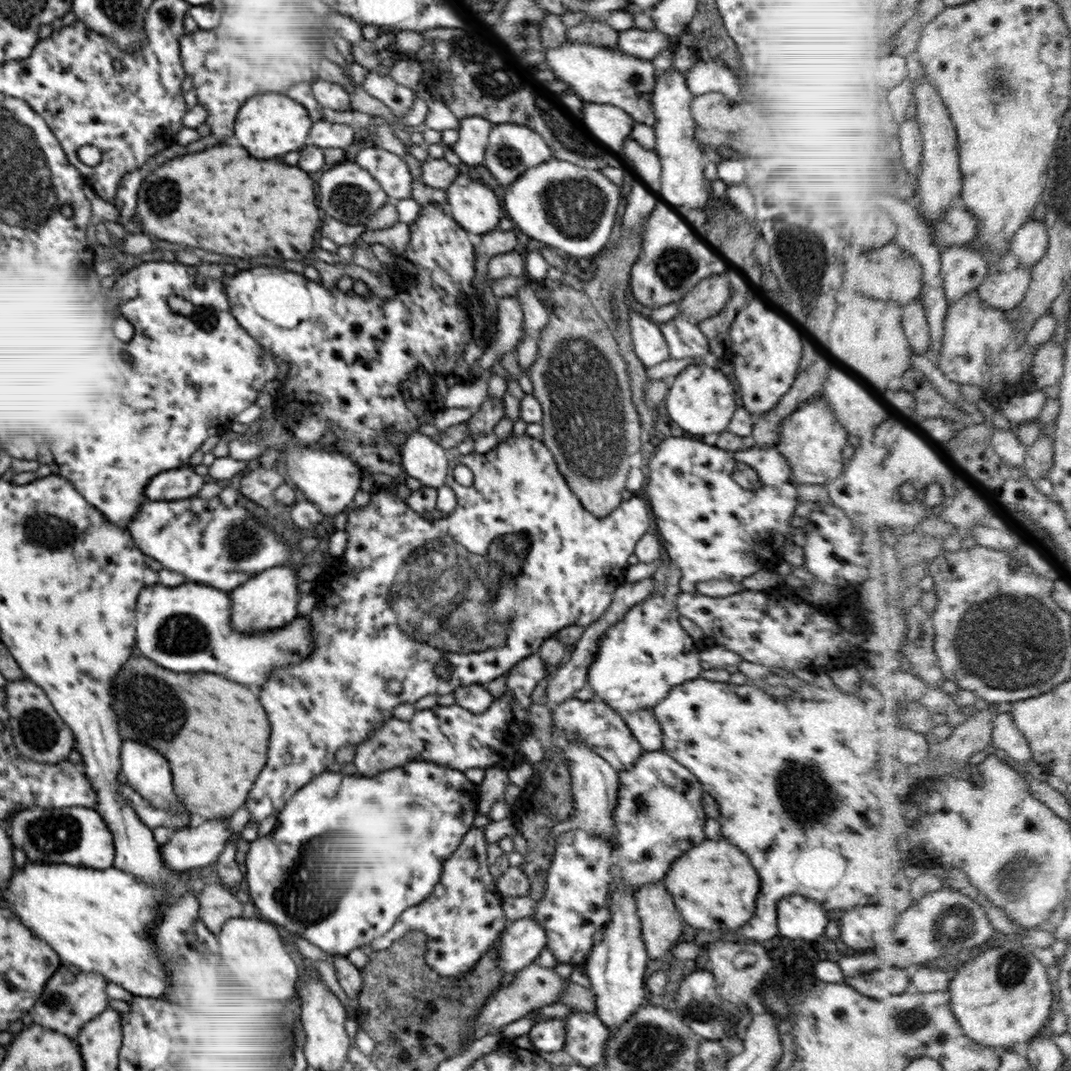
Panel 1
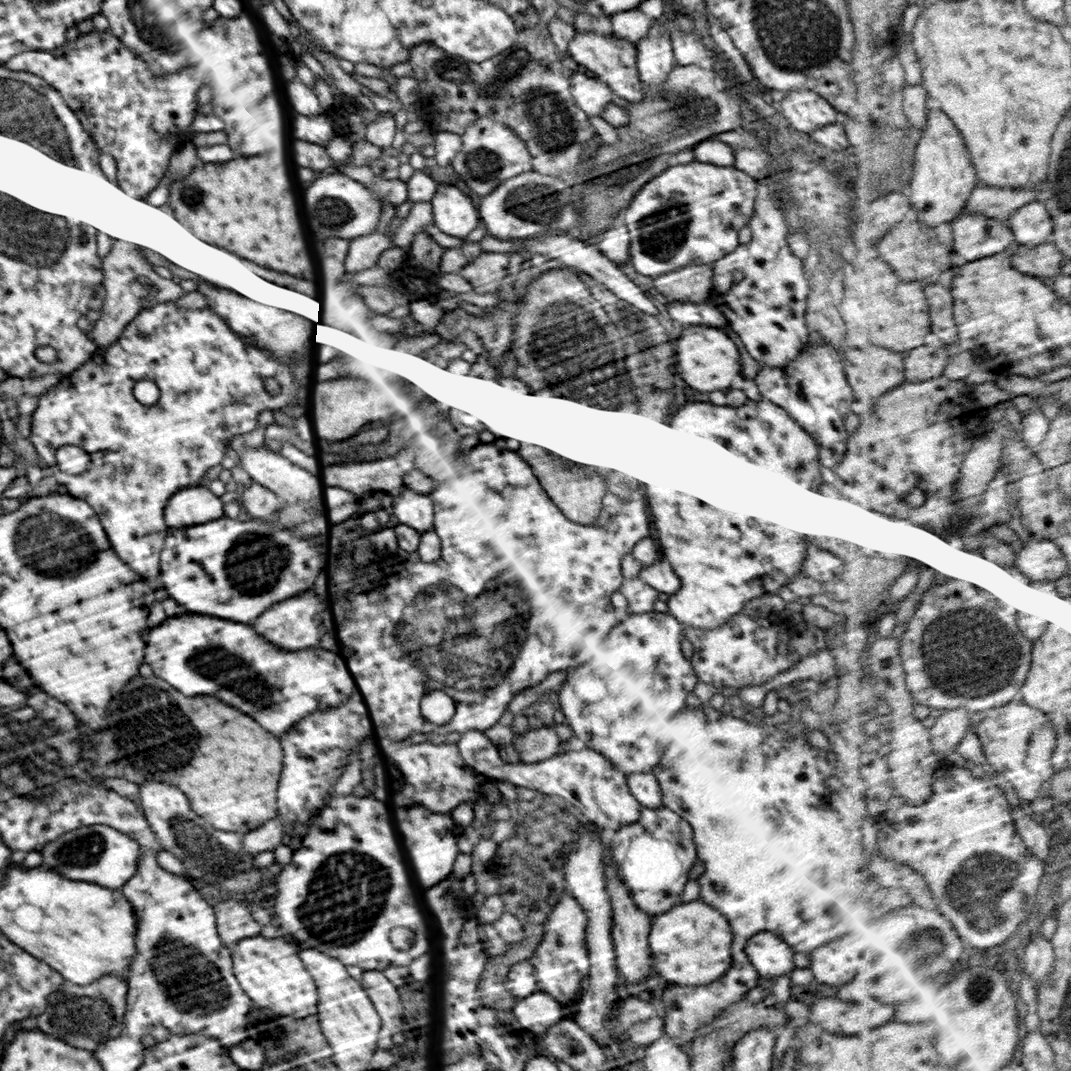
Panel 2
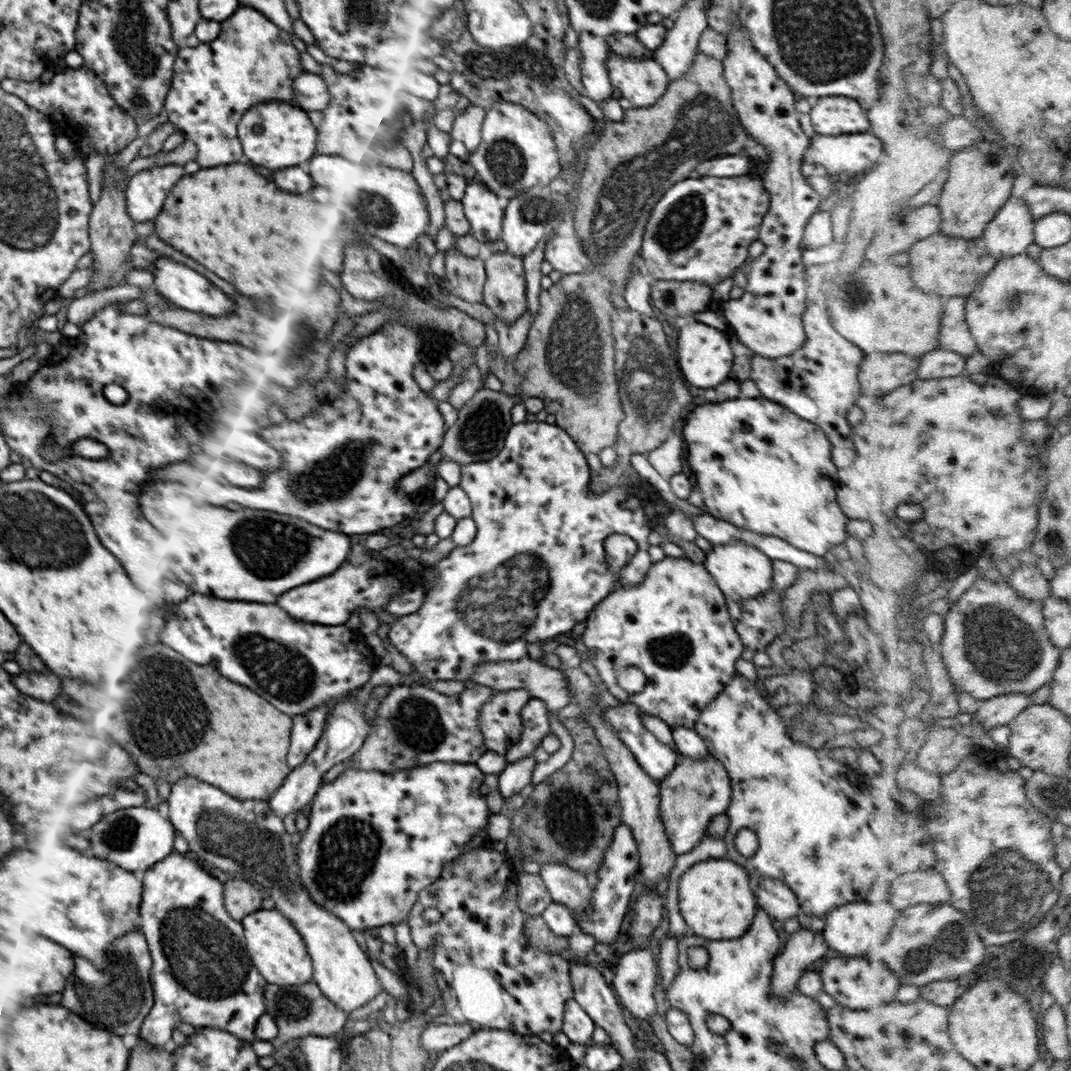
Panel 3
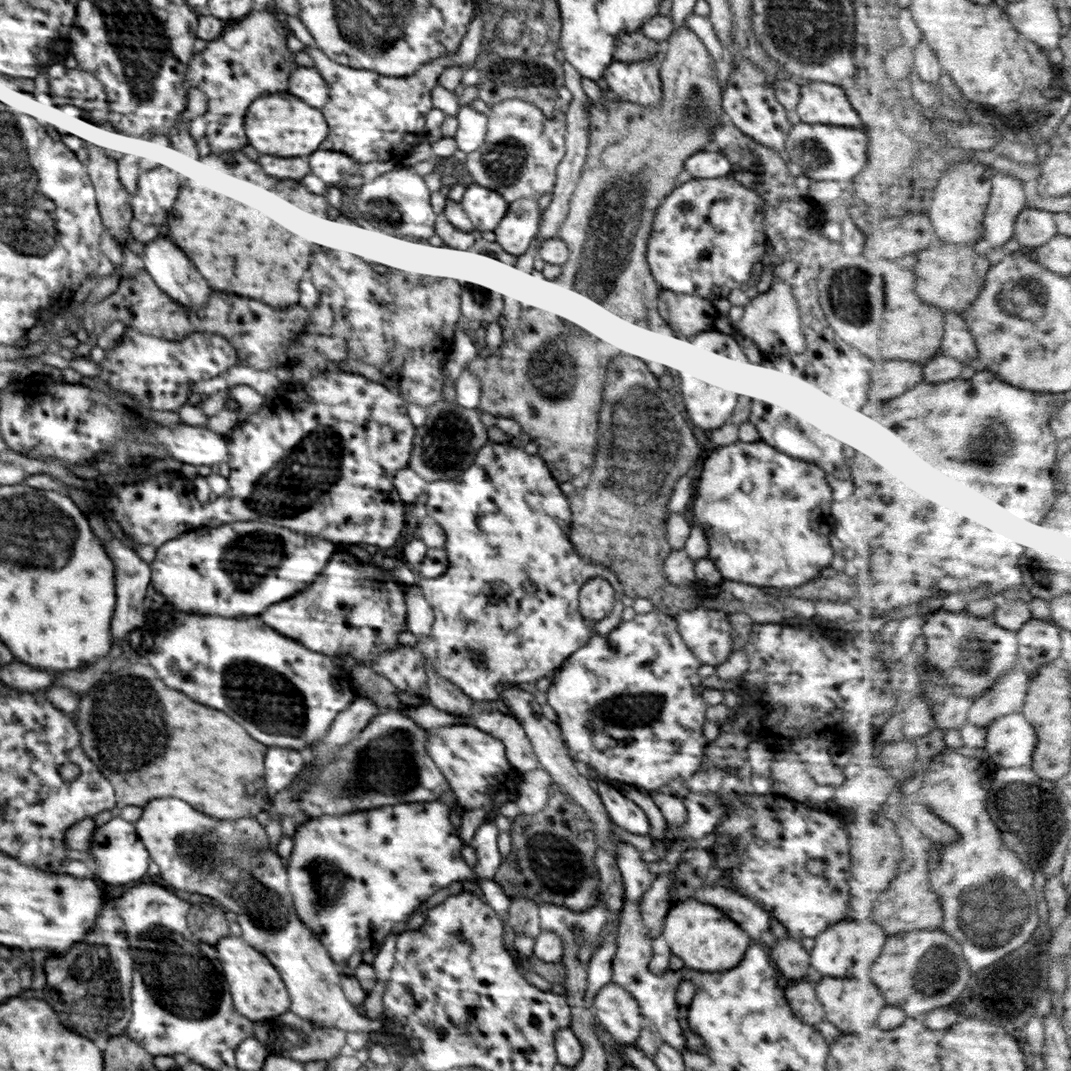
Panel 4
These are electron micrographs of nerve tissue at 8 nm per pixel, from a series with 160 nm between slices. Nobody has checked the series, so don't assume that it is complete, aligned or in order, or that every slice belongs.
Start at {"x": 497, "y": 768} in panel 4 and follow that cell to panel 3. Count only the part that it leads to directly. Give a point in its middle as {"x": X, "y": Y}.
{"x": 501, "y": 715}

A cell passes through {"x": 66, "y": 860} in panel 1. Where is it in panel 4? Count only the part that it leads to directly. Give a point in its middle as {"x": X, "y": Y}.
{"x": 119, "y": 857}

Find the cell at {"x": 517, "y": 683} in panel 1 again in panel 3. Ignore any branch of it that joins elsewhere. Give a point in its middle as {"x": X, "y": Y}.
{"x": 390, "y": 745}

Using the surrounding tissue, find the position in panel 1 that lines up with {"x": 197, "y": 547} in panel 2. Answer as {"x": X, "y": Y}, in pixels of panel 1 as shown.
{"x": 186, "y": 522}

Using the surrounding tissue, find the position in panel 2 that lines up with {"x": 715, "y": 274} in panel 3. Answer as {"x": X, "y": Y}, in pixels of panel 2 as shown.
{"x": 712, "y": 269}

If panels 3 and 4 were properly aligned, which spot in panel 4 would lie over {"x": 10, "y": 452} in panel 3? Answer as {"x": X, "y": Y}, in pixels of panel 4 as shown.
{"x": 21, "y": 462}

